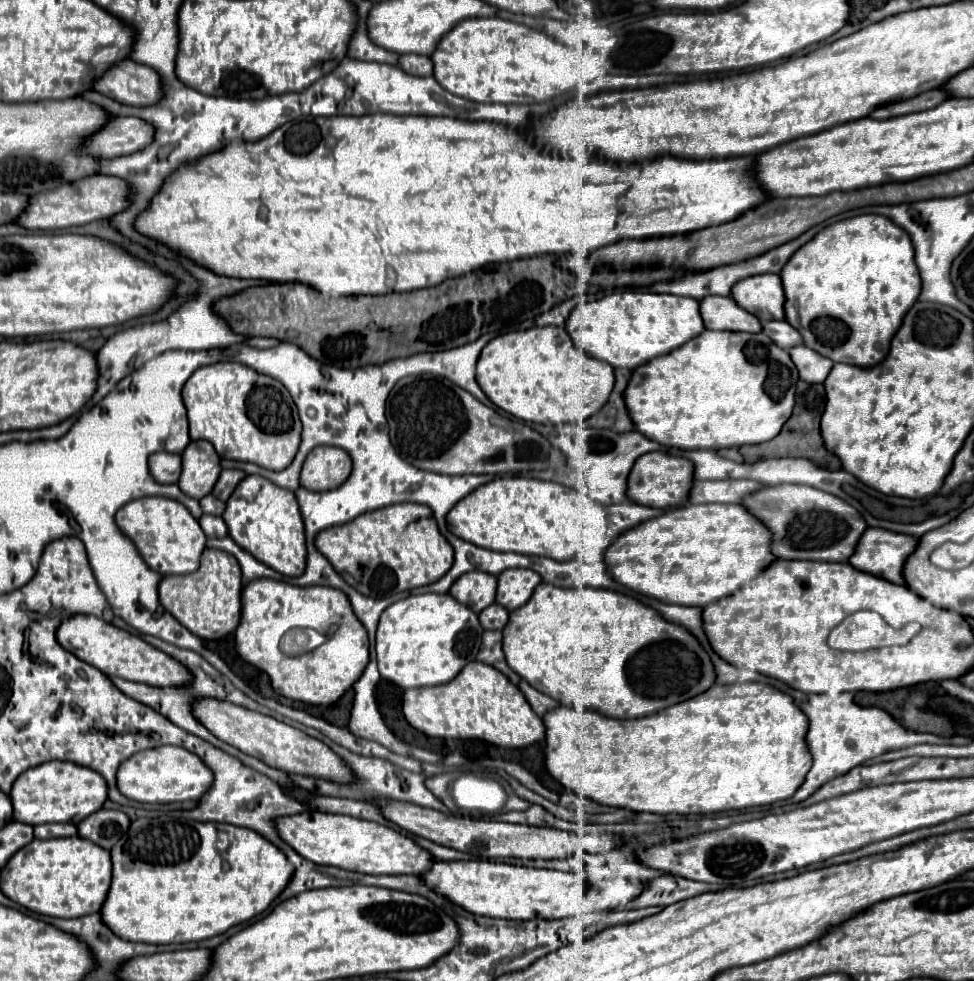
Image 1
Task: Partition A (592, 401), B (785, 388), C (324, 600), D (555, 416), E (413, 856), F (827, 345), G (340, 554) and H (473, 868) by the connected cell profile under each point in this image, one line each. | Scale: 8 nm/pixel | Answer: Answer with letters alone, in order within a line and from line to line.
A D
B
C
E
F
G
H

